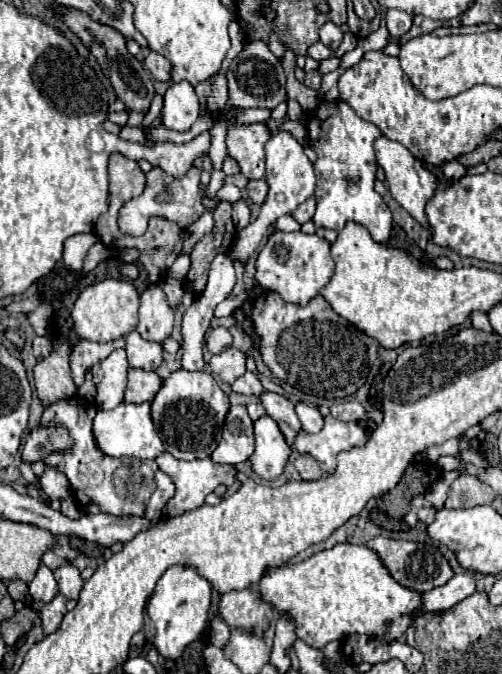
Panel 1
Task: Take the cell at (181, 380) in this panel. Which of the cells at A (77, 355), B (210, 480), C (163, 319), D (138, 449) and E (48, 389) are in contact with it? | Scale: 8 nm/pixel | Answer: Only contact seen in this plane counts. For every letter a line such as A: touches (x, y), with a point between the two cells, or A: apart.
A: apart
B: touches (183, 459)
C: apart
D: touches (155, 427)
E: apart

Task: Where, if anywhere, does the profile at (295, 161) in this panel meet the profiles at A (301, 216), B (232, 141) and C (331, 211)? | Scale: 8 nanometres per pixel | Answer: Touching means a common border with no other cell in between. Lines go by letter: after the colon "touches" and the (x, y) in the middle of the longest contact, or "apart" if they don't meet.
A: touches (303, 202)
B: touches (264, 156)
C: touches (315, 178)

